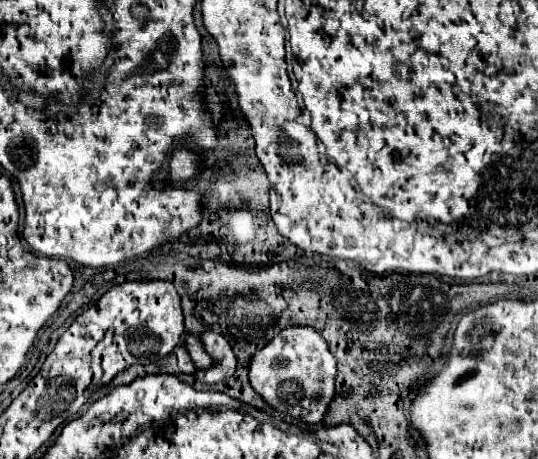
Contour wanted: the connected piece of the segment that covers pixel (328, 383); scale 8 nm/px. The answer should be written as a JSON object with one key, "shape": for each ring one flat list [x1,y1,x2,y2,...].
{"shape":[[285,327,273,337,265,349,257,351,249,365,251,387,261,395,261,399,287,413,295,409,297,413,287,413,293,419,301,419,307,425,317,425,323,421,325,411,335,395,335,375,337,361,329,353,325,339,313,327]]}

